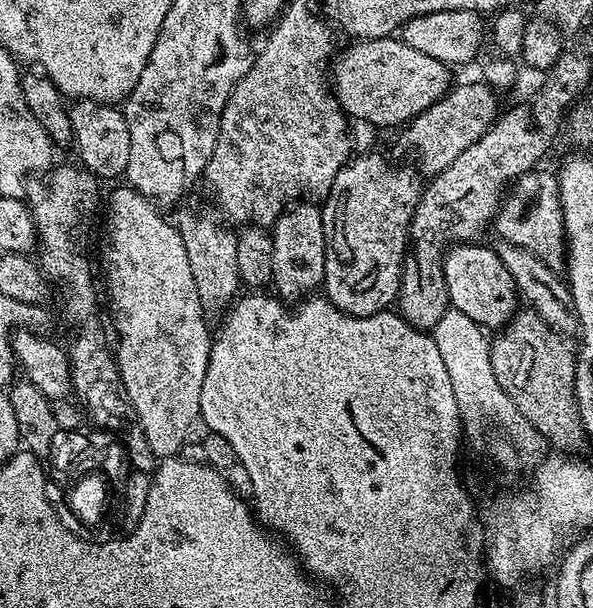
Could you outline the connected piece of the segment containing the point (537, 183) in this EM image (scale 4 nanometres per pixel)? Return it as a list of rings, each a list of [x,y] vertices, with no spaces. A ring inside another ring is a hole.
[[[542,171],[526,172],[519,180],[514,181],[498,207],[498,215],[494,218],[492,228],[493,231],[498,231],[497,239],[507,240],[512,242],[512,246],[520,246],[536,254],[540,262],[558,270],[561,269],[561,264],[563,267],[568,260],[564,214],[557,175],[553,171],[551,173]]]

